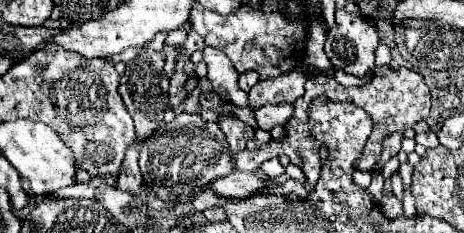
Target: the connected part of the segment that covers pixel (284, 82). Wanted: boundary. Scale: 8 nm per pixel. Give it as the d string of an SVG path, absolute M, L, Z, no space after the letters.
M297 69L279 77L263 79L249 91L249 107L259 109L267 103L293 103L303 95L305 81L307 77Z

